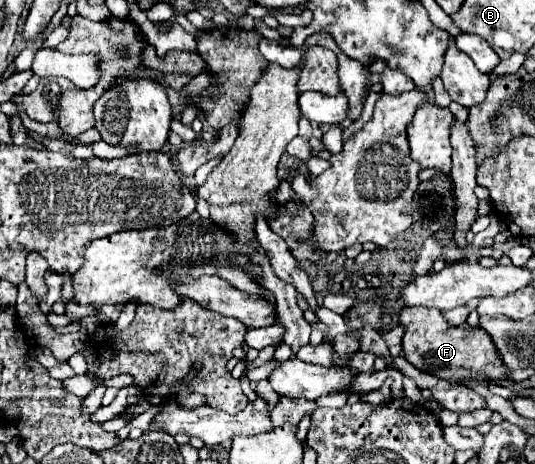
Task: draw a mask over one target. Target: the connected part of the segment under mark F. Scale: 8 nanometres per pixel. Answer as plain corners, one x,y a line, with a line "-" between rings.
405,307
401,309
399,319
405,325
403,355
417,369
455,383
463,379
477,379
479,383
507,379
507,367
503,365
503,361
499,361
499,351
495,349
491,337
483,333
483,329
471,327
467,323
447,325
447,319
439,309
425,307

